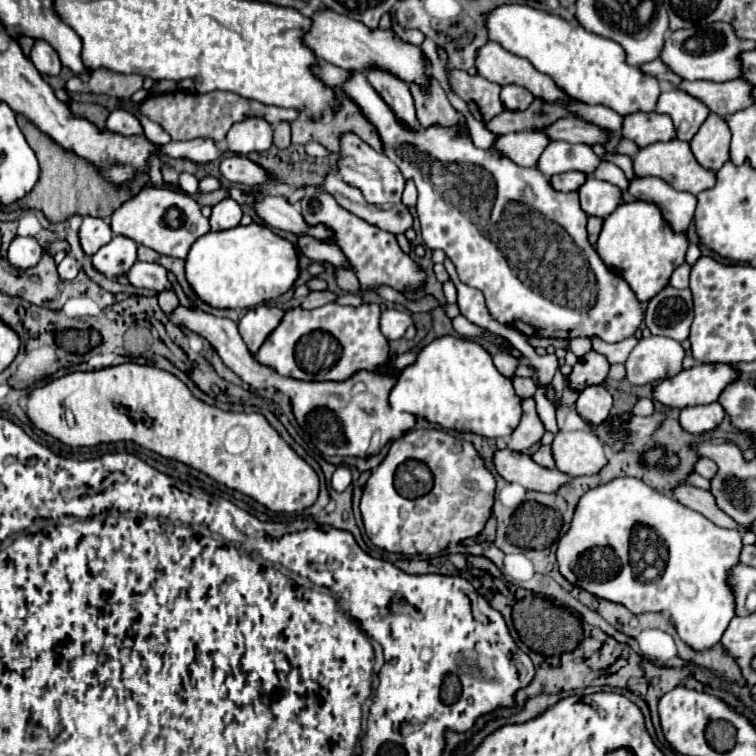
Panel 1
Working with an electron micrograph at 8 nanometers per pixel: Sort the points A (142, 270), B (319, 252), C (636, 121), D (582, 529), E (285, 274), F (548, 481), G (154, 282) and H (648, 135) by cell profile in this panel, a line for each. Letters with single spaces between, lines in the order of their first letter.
A G
B
C H
D
E
F

